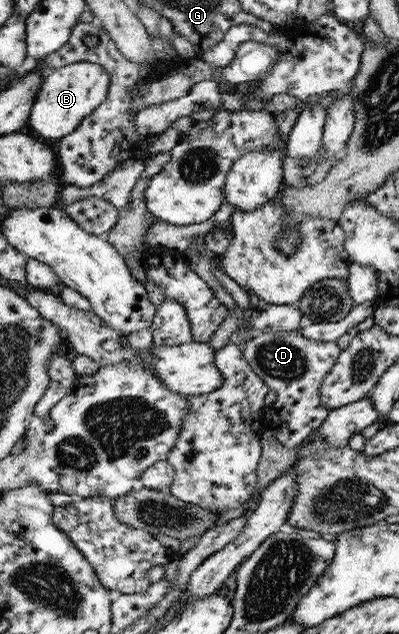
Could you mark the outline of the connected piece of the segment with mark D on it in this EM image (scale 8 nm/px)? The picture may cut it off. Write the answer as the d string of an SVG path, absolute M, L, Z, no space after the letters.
M301 328L297 331L261 331L256 332L255 336L252 338L251 341L247 341L244 344L244 357L248 361L248 364L266 381L266 384L269 386L269 389L271 391L277 392L277 399L275 400L275 403L273 404L273 407L271 408L273 411L273 414L271 415L273 425L275 425L274 434L275 437L285 446L291 449L292 447L295 447L299 445L300 443L304 442L314 431L314 429L318 429L321 424L324 423L324 420L327 419L329 412L331 409L328 407L325 407L323 404L321 404L321 398L320 398L320 389L323 387L323 381L325 380L325 377L327 377L328 373L331 372L331 369L335 367L336 361L340 357L340 353L343 351L341 347L338 345L336 341L320 341L315 342L311 341L308 338L303 338L300 334Z

